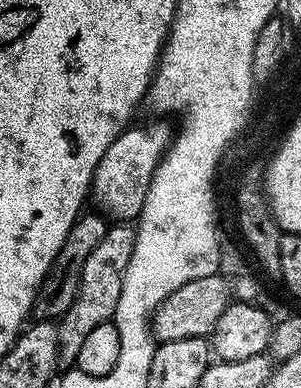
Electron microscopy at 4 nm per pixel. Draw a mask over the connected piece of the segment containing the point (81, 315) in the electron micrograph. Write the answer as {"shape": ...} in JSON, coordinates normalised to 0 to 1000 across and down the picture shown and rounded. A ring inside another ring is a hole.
{"shape":[[[435,577],[359,580],[349,619],[336,619],[336,629],[296,649],[296,670],[282,670],[282,691],[269,701],[276,727],[262,737],[262,758],[193,832],[199,936],[246,938],[256,907],[269,907],[296,856],[309,856],[322,835],[349,835],[379,822],[389,773],[402,773],[415,691],[429,691],[429,670],[442,660],[449,595],[452,585]]]}

